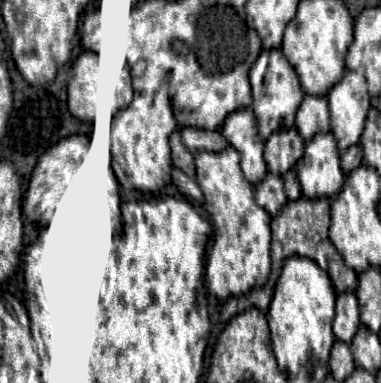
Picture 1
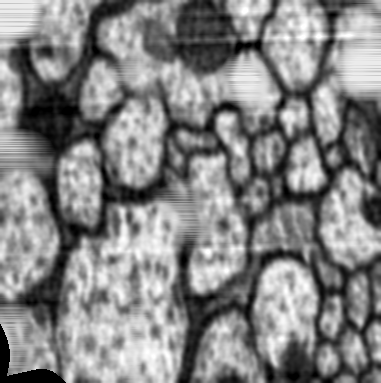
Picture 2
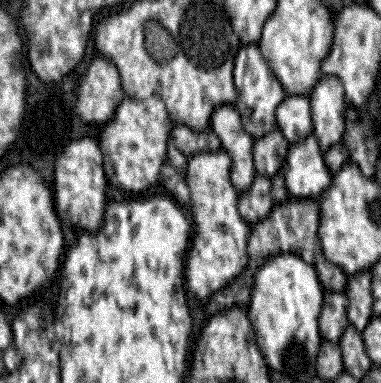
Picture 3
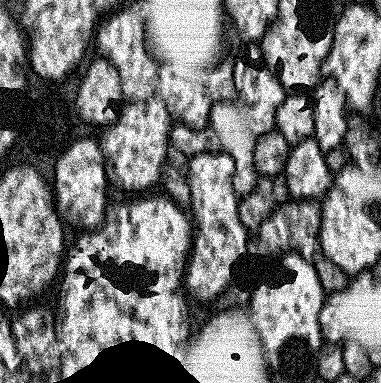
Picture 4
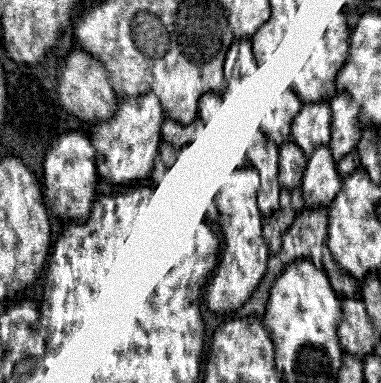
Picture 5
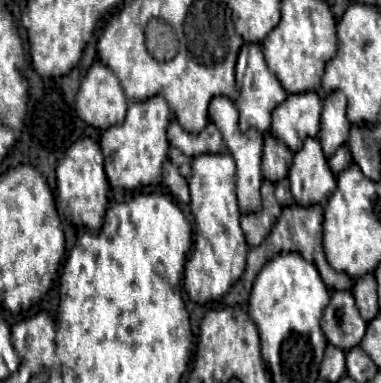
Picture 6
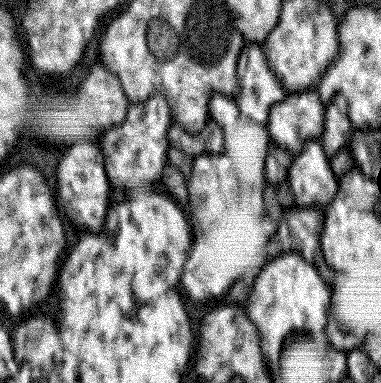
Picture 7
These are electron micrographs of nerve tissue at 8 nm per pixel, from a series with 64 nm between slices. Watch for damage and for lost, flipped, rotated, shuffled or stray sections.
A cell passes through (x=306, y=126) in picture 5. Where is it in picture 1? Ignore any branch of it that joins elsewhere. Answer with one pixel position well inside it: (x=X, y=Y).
(x=312, y=115)

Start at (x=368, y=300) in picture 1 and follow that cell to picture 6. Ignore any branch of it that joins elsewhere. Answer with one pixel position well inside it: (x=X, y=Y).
(x=365, y=288)

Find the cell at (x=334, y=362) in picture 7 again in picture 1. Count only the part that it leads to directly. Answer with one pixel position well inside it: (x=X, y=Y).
(x=342, y=362)

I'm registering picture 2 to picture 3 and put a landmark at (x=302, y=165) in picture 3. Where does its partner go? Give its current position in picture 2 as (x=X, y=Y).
(x=302, y=165)

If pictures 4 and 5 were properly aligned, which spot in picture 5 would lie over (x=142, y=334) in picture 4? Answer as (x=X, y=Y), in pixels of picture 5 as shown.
(x=157, y=343)

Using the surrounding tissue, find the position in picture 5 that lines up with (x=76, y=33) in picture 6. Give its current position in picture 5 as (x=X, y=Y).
(x=50, y=18)

